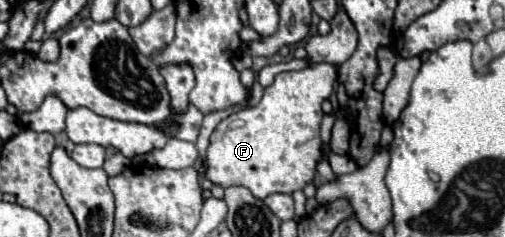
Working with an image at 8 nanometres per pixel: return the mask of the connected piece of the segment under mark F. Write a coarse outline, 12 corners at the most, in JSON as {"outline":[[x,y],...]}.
{"outline":[[337,68],[281,72],[219,122],[207,178],[257,198],[303,190]]}

